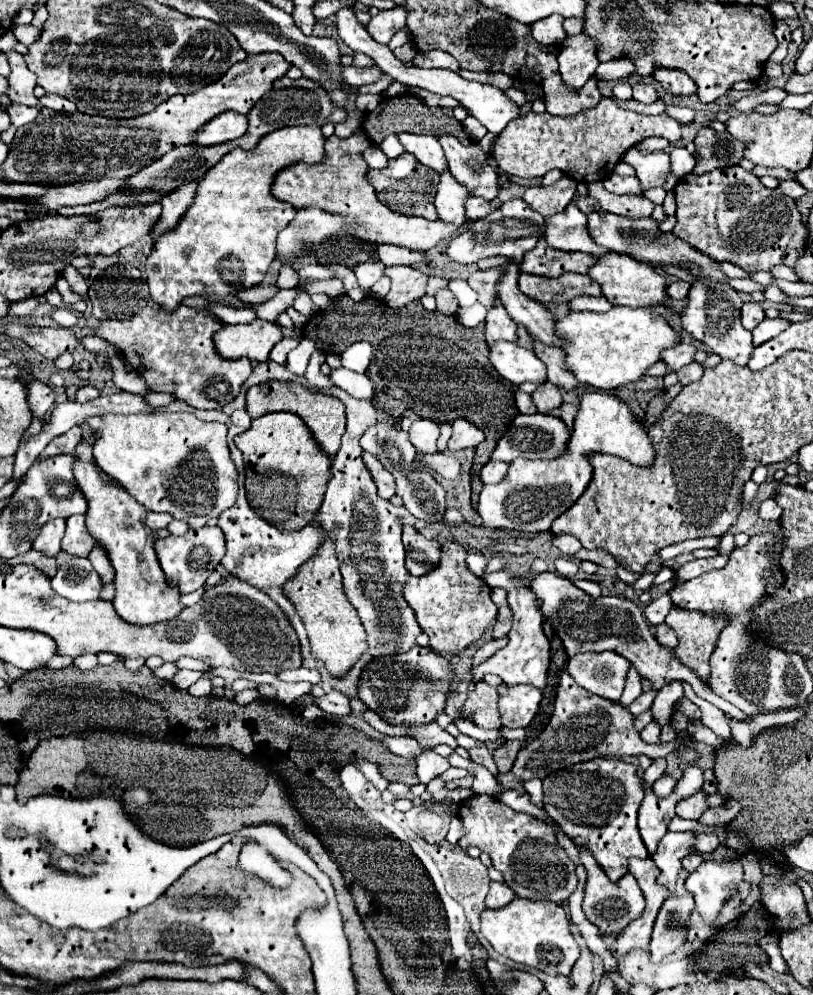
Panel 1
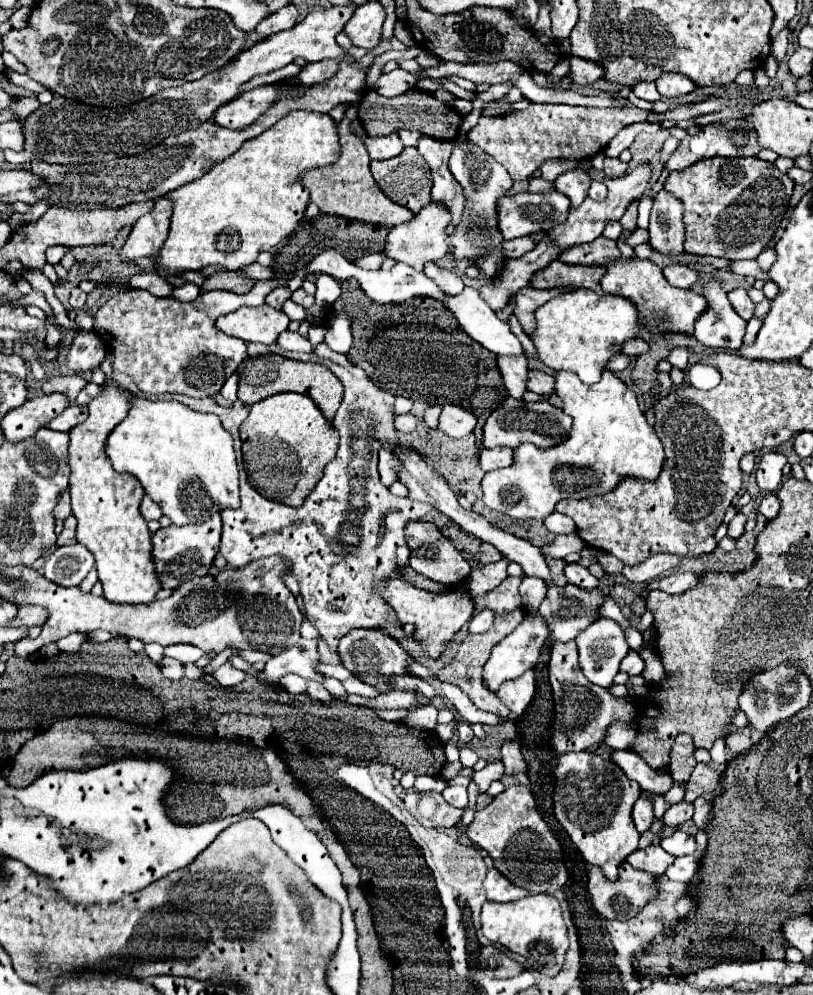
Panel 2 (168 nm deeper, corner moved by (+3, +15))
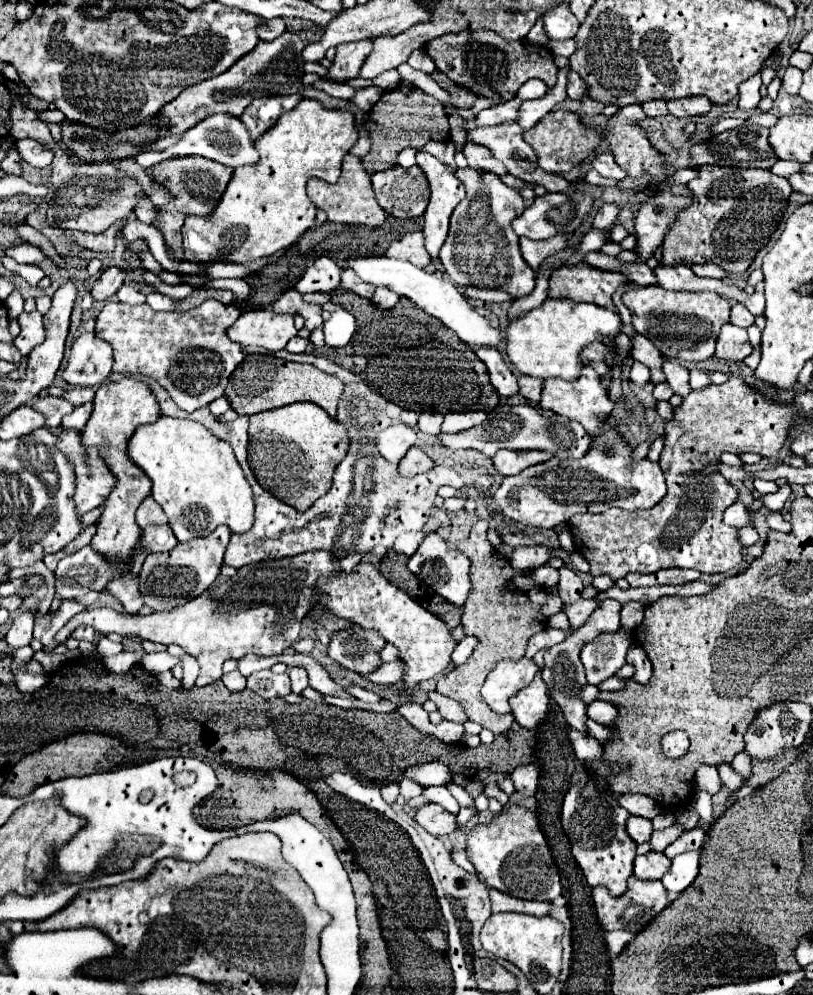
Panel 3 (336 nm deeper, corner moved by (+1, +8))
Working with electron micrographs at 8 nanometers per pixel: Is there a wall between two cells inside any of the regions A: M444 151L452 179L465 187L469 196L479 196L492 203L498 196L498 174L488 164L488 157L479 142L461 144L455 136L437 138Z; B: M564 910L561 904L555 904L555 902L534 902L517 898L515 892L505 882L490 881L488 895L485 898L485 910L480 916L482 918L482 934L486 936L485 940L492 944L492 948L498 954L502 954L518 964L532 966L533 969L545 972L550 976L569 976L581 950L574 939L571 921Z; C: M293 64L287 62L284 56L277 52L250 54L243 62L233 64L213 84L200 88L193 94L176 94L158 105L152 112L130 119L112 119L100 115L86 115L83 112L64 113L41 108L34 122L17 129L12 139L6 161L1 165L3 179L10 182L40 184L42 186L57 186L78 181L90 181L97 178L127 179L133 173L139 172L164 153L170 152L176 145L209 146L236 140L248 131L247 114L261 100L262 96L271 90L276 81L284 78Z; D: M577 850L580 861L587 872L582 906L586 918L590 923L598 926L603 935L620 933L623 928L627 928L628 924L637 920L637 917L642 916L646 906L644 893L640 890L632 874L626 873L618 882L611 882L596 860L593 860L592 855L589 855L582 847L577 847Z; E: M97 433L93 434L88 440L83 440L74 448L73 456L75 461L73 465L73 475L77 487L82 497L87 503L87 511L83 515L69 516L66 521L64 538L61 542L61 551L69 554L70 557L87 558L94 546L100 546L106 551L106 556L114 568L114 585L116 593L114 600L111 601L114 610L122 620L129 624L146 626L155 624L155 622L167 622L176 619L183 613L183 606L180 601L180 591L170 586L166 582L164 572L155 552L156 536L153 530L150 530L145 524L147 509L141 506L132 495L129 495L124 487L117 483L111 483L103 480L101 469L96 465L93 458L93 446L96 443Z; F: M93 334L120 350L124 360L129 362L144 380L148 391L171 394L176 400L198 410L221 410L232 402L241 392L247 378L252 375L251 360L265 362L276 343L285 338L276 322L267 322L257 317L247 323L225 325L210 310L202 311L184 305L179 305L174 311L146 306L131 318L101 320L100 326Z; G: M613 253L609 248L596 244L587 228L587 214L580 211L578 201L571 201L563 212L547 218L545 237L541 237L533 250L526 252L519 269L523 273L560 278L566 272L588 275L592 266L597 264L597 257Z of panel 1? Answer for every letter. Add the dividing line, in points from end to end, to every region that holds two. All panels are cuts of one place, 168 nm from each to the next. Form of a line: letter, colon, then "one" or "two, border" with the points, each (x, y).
A: one
B: two, border (517, 898), (504, 907), (485, 909)
C: two, border (246, 115), (233, 110), (219, 113), (194, 135), (193, 144)
D: one
E: two, border (84, 515), (84, 527), (95, 544)
F: two, border (224, 324), (212, 336), (212, 341), (217, 351), (228, 359), (245, 356), (250, 360)
G: two, border (545, 237), (547, 243), (558, 249), (584, 251), (597, 256)

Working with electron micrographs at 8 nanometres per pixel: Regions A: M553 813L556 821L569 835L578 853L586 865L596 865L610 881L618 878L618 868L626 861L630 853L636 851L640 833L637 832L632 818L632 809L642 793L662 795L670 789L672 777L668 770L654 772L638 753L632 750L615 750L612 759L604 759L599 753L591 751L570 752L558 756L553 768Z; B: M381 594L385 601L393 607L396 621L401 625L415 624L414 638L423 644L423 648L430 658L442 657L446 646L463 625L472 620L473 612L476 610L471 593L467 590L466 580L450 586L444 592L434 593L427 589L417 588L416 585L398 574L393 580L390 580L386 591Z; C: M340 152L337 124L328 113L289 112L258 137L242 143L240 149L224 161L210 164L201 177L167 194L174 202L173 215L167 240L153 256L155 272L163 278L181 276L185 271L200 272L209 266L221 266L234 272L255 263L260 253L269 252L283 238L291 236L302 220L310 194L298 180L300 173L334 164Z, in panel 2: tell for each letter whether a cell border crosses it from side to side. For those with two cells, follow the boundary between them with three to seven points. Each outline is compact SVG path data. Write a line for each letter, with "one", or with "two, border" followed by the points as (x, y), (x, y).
A: two, border (612, 759), (628, 778), (634, 780), (640, 786), (643, 792)
B: one
C: one

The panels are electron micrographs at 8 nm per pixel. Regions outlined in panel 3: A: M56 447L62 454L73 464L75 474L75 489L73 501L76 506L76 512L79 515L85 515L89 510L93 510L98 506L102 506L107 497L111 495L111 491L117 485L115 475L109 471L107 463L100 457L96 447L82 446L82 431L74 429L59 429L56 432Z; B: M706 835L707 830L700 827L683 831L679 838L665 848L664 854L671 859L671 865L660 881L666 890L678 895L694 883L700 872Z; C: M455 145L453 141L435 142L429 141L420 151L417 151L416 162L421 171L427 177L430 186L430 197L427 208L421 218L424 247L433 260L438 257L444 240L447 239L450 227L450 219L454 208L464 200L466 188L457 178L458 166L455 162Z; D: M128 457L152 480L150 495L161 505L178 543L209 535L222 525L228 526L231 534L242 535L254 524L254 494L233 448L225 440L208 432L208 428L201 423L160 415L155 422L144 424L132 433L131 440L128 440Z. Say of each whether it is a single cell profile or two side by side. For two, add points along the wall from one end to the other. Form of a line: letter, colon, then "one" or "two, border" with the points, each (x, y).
A: one
B: two, border (701, 849), (687, 850), (678, 853), (671, 859)
C: two, border (421, 150), (434, 155), (455, 173)
D: one

